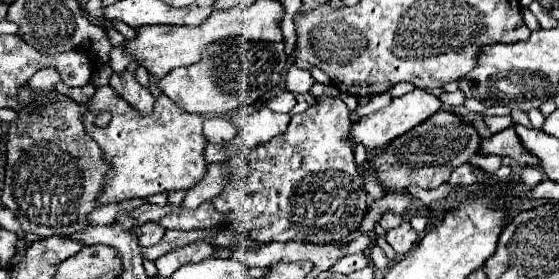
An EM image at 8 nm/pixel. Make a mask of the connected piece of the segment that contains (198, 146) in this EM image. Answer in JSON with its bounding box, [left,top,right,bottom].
[83,86,207,204]

